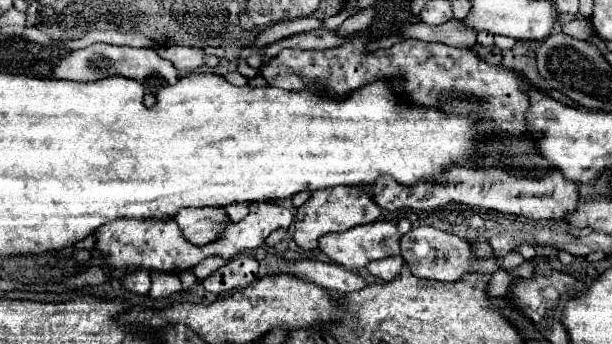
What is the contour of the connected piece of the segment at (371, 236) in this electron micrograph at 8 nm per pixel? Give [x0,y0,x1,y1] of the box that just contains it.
[320,221,400,269]

